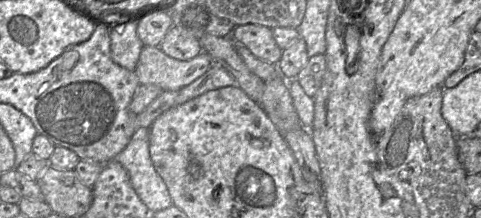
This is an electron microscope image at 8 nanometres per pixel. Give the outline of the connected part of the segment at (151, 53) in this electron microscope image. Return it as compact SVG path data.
M143 46L134 72L139 83L155 84L164 91L179 91L203 75L212 65L211 57L202 51L189 60L166 55L159 46Z

